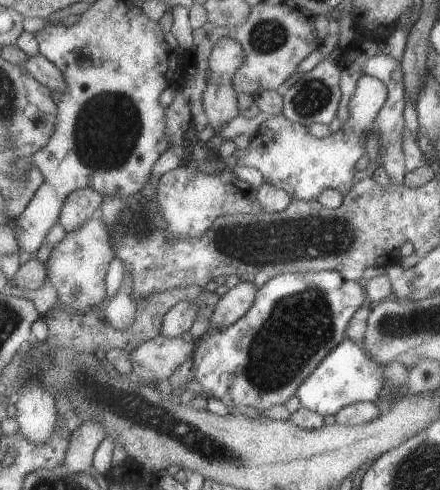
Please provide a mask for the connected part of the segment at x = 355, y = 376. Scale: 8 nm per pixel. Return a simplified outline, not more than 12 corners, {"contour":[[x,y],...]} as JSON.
{"contour":[[344,338],[296,389],[303,408],[334,415],[394,401],[403,387]]}

